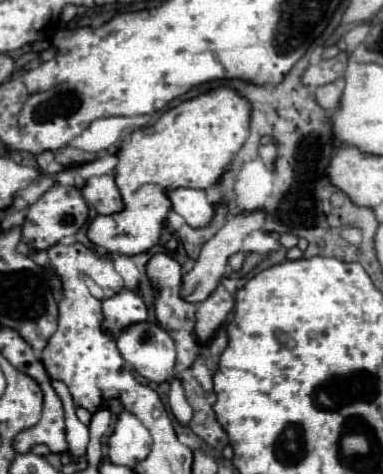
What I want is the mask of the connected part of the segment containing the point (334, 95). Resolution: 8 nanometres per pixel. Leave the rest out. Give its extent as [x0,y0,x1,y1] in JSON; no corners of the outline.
[316,79,344,111]

